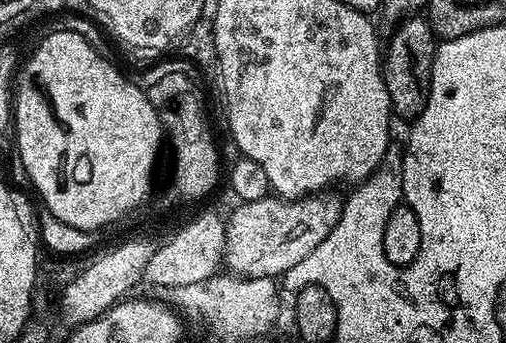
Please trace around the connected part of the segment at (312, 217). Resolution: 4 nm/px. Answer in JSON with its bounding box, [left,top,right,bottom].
[226,192,345,280]

